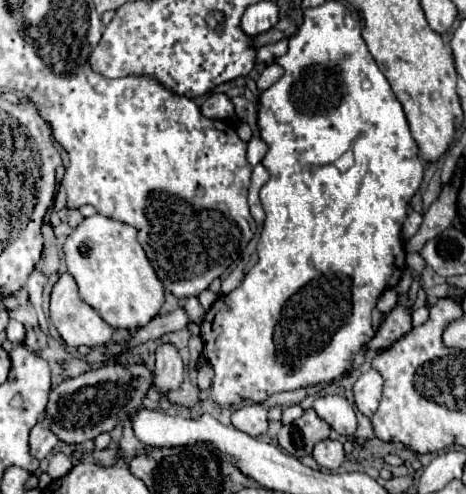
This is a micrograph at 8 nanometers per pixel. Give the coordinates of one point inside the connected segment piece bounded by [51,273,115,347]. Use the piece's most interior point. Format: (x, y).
(78, 323)

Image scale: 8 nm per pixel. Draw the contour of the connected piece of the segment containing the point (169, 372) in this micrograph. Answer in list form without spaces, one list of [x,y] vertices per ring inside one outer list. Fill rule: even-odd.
[[[161,343],[155,349],[155,387],[165,393],[177,389],[183,381],[183,361],[173,343]]]

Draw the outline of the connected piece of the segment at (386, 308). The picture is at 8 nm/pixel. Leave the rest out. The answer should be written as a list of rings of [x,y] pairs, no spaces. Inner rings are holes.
[[[387,289],[381,297],[379,297],[379,303],[377,303],[377,309],[381,313],[389,313],[393,307],[397,305],[397,293],[393,289]]]

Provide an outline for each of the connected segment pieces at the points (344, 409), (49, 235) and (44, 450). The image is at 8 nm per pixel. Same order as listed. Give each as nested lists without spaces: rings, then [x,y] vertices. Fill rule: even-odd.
[[[319,395],[313,405],[315,413],[327,421],[337,433],[353,435],[357,427],[353,405],[343,395]]]
[[[45,223],[41,231],[43,231],[43,237],[45,237],[45,247],[43,247],[43,257],[41,257],[43,273],[51,275],[51,273],[57,273],[57,267],[59,267],[59,255],[57,255],[57,247],[55,247],[55,235],[53,235],[53,229],[51,229],[49,223]]]
[[[41,419],[31,429],[31,435],[29,435],[29,453],[37,461],[43,461],[55,449],[55,445],[59,443],[59,439],[55,439],[55,435],[47,429],[47,425],[49,425],[49,421],[47,419]]]

